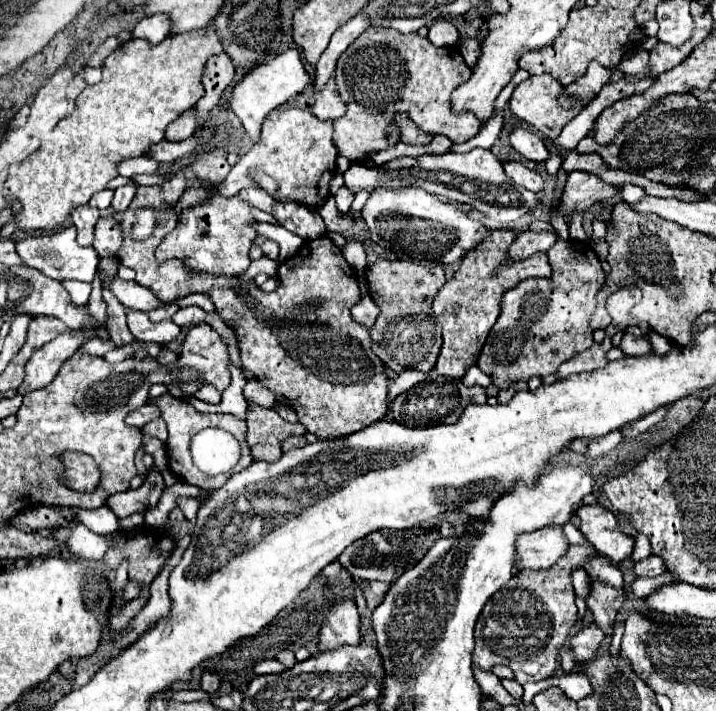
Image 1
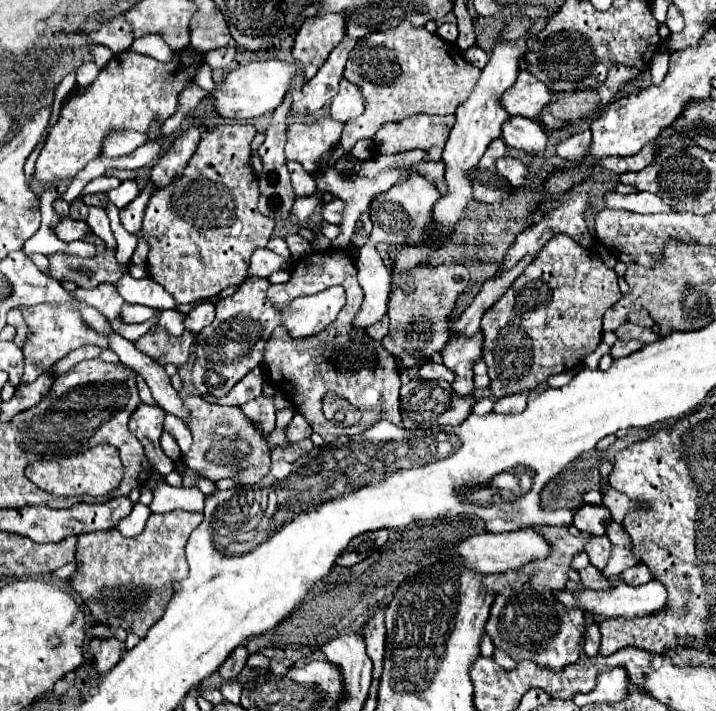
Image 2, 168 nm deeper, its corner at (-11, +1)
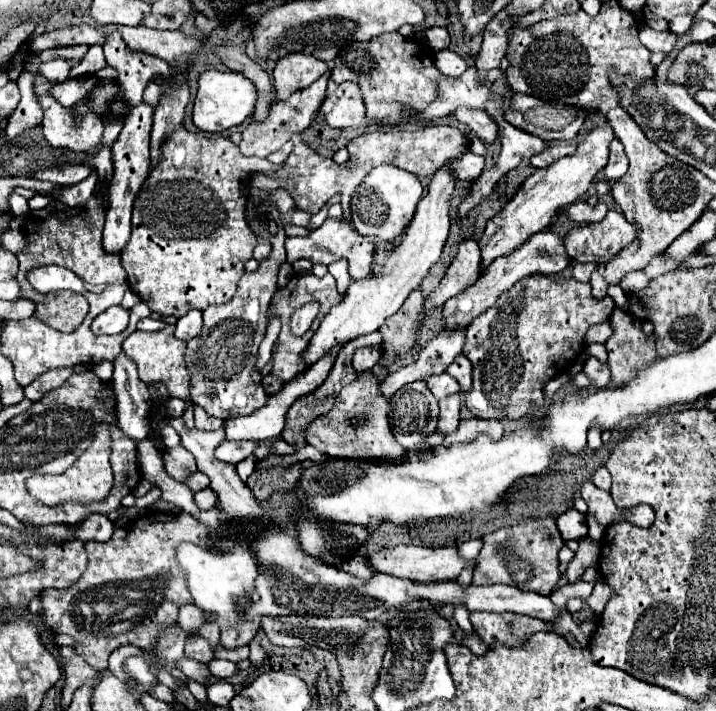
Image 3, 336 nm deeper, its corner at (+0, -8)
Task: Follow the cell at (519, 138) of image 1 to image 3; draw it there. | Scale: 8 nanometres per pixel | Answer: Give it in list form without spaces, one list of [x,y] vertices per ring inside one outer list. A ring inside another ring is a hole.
[[[457,108],[453,112],[453,118],[467,126],[473,134],[477,134],[483,142],[493,142],[497,138],[497,124],[483,112],[483,110],[471,110],[471,108]]]

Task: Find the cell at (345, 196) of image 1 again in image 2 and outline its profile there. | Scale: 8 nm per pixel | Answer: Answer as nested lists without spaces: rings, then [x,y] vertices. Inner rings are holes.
[[[338,199],[326,203],[324,205],[324,219],[328,223],[340,223],[342,221],[342,215],[344,215],[344,207],[346,207],[344,201],[338,201]]]

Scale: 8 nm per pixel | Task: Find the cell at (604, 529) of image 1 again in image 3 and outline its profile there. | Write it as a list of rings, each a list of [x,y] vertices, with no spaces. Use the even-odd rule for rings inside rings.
[[[575,508],[563,512],[557,518],[557,528],[561,532],[561,538],[567,540],[581,540],[587,536],[587,522],[585,516],[581,512],[577,512]]]

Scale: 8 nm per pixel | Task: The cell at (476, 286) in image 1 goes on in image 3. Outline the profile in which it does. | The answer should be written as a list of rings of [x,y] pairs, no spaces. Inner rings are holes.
[[[459,394],[439,400],[439,408],[441,408],[441,414],[439,414],[439,422],[437,422],[437,432],[439,434],[455,432],[459,426],[459,408],[461,408]]]

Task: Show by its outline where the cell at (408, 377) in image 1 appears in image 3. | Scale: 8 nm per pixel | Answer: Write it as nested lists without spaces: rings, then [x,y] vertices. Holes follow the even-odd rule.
[[[447,372],[445,374],[435,374],[435,376],[429,376],[425,378],[427,382],[427,388],[431,390],[431,394],[439,400],[439,398],[445,398],[445,396],[451,396],[451,394],[459,394],[461,388],[457,384],[457,380],[453,376],[449,376]]]

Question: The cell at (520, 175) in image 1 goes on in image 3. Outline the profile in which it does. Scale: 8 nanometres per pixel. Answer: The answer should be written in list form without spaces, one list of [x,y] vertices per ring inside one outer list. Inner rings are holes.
[[[465,152],[463,156],[449,162],[449,172],[455,180],[475,180],[483,170],[483,156],[477,156],[473,152]]]

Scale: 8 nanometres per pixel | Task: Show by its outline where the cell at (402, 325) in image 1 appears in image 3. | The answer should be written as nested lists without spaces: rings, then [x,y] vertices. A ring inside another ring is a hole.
[[[413,290],[401,310],[385,320],[381,326],[383,334],[383,348],[389,354],[407,354],[415,346],[415,336],[417,336],[417,322],[421,322],[421,312],[423,312],[423,302],[425,296],[421,290]]]

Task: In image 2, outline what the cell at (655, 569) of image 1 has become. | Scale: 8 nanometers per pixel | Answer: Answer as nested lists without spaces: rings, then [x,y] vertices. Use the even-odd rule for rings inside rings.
[[[638,563],[638,565],[630,567],[630,569],[626,569],[626,571],[622,573],[622,577],[624,577],[624,583],[628,583],[628,585],[644,585],[644,583],[652,581],[654,575],[652,575],[652,571],[648,569],[648,565]]]

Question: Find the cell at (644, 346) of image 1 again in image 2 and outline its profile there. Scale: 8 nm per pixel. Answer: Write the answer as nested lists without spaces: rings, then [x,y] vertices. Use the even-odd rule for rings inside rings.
[[[616,341],[616,343],[612,345],[610,355],[612,355],[614,359],[618,359],[618,357],[624,357],[624,355],[628,355],[628,353],[640,351],[642,347],[644,347],[642,341]]]

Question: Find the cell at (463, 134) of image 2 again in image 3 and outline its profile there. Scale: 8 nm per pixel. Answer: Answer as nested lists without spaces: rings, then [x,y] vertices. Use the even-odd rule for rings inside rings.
[[[445,164],[443,170],[437,170],[437,174],[429,186],[427,196],[417,204],[415,216],[413,216],[409,228],[405,230],[401,244],[387,258],[383,274],[373,276],[369,280],[351,282],[347,292],[343,294],[343,300],[337,306],[333,306],[329,310],[329,314],[323,318],[321,326],[317,328],[317,332],[313,334],[313,338],[309,340],[307,348],[301,354],[303,364],[307,368],[313,366],[323,356],[327,356],[329,350],[345,346],[347,342],[351,342],[363,334],[371,334],[371,332],[379,330],[379,326],[385,322],[385,318],[393,316],[403,306],[405,298],[415,288],[419,288],[421,280],[427,276],[429,268],[439,260],[441,250],[445,246],[449,226],[451,226],[449,200],[453,196],[453,190],[455,190],[455,180],[449,174],[447,164]]]

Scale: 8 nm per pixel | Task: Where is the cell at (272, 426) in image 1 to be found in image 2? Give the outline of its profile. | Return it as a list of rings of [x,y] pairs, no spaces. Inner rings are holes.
[[[296,413],[294,419],[290,421],[290,425],[284,429],[286,433],[286,443],[294,443],[294,441],[300,441],[300,439],[306,439],[312,435],[312,429],[310,425],[304,421],[304,417],[299,413]]]

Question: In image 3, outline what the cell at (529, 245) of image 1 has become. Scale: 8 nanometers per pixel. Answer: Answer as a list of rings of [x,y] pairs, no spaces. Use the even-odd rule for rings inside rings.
[[[445,330],[437,338],[433,338],[421,352],[417,362],[399,368],[397,372],[389,374],[381,384],[381,394],[385,398],[391,398],[399,388],[405,384],[411,384],[415,380],[421,380],[431,374],[441,374],[447,370],[447,366],[453,362],[457,354],[463,352],[465,342],[465,330]]]

